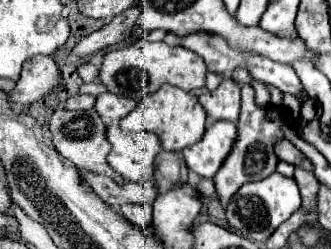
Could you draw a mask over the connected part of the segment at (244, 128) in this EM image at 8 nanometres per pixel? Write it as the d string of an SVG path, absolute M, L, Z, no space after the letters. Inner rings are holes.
M248 83L242 85L242 107L240 107L240 117L238 117L236 143L234 143L228 159L224 161L224 167L220 167L218 175L214 175L214 185L220 195L222 207L226 207L226 203L236 193L236 189L240 189L242 183L264 179L276 171L276 163L280 159L274 153L274 145L280 143L282 139L286 139L282 127L288 121L290 121L288 117L270 117L268 109L262 109L256 105L252 85L248 85Z

